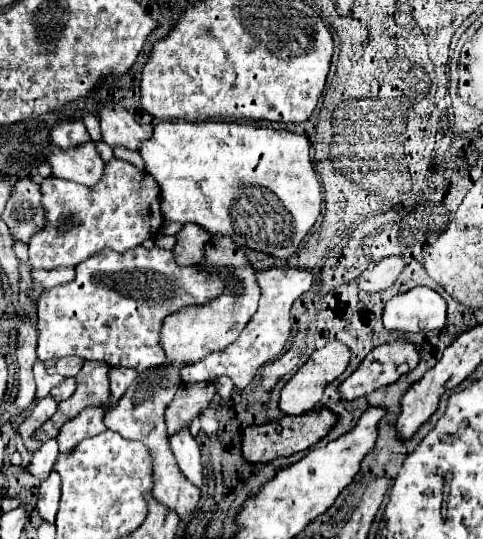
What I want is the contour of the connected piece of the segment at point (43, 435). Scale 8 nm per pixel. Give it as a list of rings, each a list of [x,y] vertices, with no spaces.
[[[84,362],[82,372],[76,376],[76,392],[72,398],[58,404],[56,414],[36,430],[34,438],[40,442],[46,442],[58,434],[58,430],[78,416],[88,406],[102,406],[106,408],[110,404],[110,380],[108,380],[108,364],[102,362]]]

